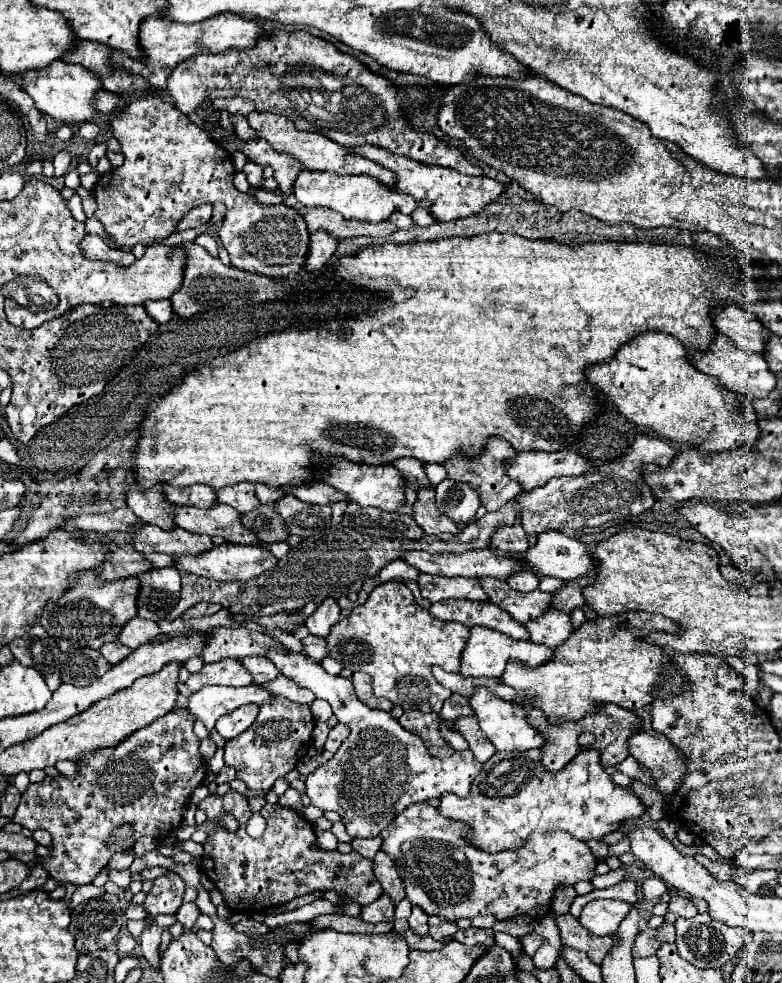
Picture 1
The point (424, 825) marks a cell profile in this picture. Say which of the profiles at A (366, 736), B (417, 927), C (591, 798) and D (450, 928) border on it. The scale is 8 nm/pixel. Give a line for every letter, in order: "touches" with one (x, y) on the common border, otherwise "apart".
A: touches (399, 812)
B: touches (422, 910)
C: touches (504, 849)
D: touches (442, 917)

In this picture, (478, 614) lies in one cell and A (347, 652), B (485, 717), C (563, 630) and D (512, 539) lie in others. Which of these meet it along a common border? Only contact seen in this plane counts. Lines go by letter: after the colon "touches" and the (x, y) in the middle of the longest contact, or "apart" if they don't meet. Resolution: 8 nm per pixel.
A: touches (447, 621)
B: apart
C: touches (526, 630)
D: apart

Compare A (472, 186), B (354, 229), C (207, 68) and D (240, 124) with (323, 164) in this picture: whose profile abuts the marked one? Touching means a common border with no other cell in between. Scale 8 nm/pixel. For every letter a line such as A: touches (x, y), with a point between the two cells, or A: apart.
A: touches (376, 162)
B: apart
C: touches (303, 130)
D: touches (251, 126)

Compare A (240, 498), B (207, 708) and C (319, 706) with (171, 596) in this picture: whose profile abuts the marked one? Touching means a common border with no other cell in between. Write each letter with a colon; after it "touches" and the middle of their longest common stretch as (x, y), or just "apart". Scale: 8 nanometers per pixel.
A: apart
B: apart
C: apart

